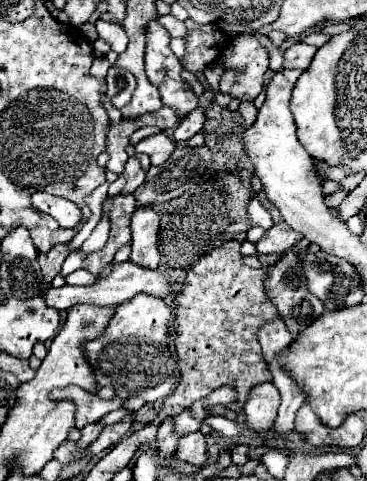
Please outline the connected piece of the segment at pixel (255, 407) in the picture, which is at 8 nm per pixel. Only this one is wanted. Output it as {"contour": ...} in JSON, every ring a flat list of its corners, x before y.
{"contour":[[260,383,252,387,250,399,244,405,244,419,250,429,262,433,268,431,276,419,280,407,280,393,272,383]]}

